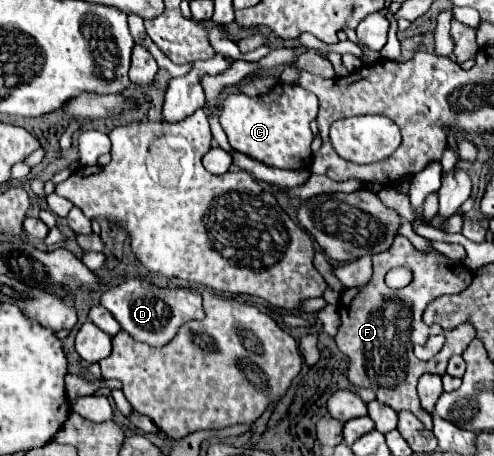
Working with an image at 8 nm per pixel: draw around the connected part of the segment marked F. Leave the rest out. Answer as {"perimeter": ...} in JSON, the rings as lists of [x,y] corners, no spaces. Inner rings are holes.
{"perimeter":[[[395,237],[391,249],[373,255],[373,277],[369,285],[361,289],[345,289],[339,301],[341,327],[335,335],[335,343],[349,357],[349,381],[355,387],[371,387],[379,403],[389,405],[395,411],[411,411],[427,429],[431,429],[431,413],[419,405],[417,379],[423,373],[445,373],[447,359],[451,355],[461,355],[467,349],[467,345],[475,339],[475,329],[471,325],[461,325],[453,331],[443,331],[445,345],[429,361],[419,361],[413,355],[413,341],[425,341],[429,335],[429,327],[423,323],[425,307],[441,295],[461,293],[465,287],[469,287],[471,279],[473,273],[465,265],[455,263],[437,251],[421,253],[405,237]],[[393,267],[409,267],[413,271],[413,281],[403,289],[389,289],[385,285],[385,275]]]}

